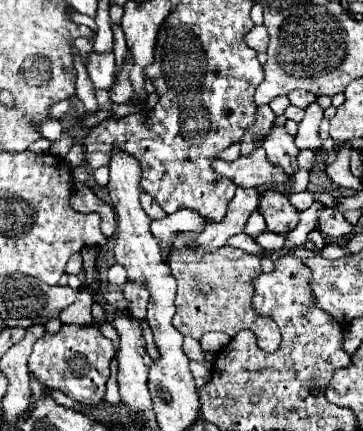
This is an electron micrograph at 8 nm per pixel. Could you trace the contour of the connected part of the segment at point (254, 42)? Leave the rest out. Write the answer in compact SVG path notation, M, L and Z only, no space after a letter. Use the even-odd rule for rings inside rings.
M254 26L248 34L246 34L246 44L250 48L254 48L256 52L266 52L268 48L268 30L264 30L262 26Z

